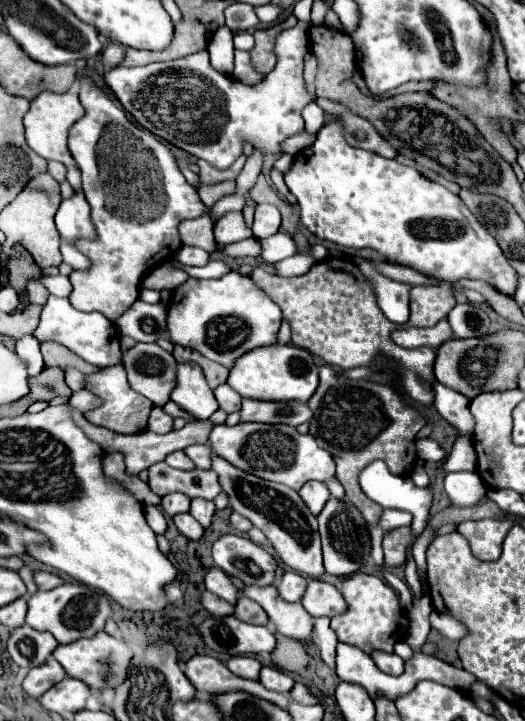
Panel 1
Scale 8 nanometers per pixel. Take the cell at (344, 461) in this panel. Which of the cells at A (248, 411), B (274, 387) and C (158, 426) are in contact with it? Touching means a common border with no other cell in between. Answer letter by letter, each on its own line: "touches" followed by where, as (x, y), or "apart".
A: touches (310, 410)
B: touches (317, 384)
C: apart

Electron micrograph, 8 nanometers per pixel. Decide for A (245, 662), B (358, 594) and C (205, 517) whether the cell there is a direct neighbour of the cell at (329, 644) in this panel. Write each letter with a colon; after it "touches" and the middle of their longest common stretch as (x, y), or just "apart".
A: apart
B: touches (334, 631)
C: apart

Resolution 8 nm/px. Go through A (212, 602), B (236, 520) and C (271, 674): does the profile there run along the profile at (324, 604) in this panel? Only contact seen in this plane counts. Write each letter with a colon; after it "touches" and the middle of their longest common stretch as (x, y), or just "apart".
A: apart
B: apart
C: apart

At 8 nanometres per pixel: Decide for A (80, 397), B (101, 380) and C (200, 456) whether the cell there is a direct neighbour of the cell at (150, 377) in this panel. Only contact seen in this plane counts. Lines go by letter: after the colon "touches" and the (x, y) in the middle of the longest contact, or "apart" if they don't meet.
A: apart
B: touches (134, 389)
C: apart

